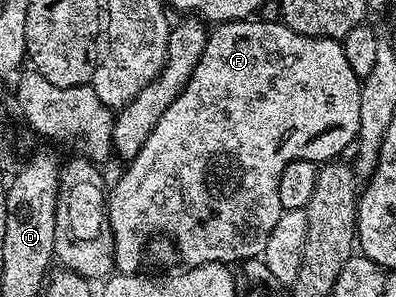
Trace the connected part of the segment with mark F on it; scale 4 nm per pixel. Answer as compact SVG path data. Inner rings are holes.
M236 20L233 22L218 23L208 33L205 52L201 52L201 60L189 84L165 108L161 120L149 132L143 147L137 152L135 158L126 163L127 171L115 182L115 187L110 187L107 194L107 215L113 232L113 246L115 256L115 270L120 274L140 273L139 266L145 262L145 255L151 245L151 239L156 236L170 235L180 259L184 258L188 267L200 266L206 262L226 262L228 264L246 264L258 259L265 252L265 244L269 244L269 232L277 225L277 220L283 215L281 196L277 196L277 184L281 184L281 172L285 172L285 164L294 158L310 158L312 160L331 160L347 145L354 143L359 137L361 124L361 96L359 88L361 79L349 68L349 60L345 60L342 41L334 38L314 38L305 36L301 32L293 32L281 20L275 22L255 22L256 20Z

